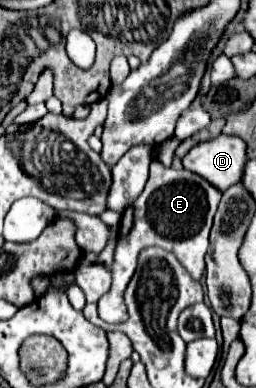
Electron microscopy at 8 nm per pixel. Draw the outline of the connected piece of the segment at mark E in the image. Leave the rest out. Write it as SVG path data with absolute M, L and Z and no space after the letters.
M157 159L151 163L151 175L149 175L149 181L147 181L143 193L135 199L135 203L131 207L127 207L123 211L123 217L121 217L119 241L117 241L115 257L113 257L113 283L111 283L109 293L105 293L98 302L98 314L103 321L119 324L128 319L129 315L124 302L125 287L129 285L129 279L135 273L137 255L145 247L161 247L161 249L171 251L181 261L181 265L191 273L193 279L201 279L201 275L205 271L203 257L205 257L207 245L209 245L209 229L211 229L211 223L213 223L213 215L217 211L219 199L221 199L221 193L209 181L205 181L203 177L199 177L199 175L187 171L187 169L177 171L177 169L171 169L171 167L163 167Z

